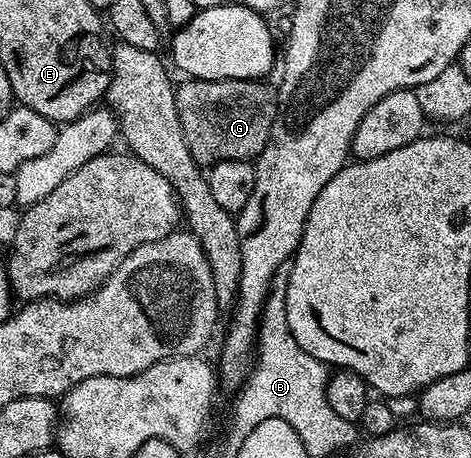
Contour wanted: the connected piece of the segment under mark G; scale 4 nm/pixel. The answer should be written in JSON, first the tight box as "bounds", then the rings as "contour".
{"bounds":[176,79,280,169],"contour":[[[194,79],[183,80],[184,84],[176,87],[176,108],[182,121],[182,133],[186,137],[186,145],[201,168],[207,169],[214,163],[222,161],[238,161],[239,159],[255,160],[257,155],[266,149],[266,141],[270,137],[270,129],[278,113],[280,100],[277,88],[268,81],[258,79]]]}

